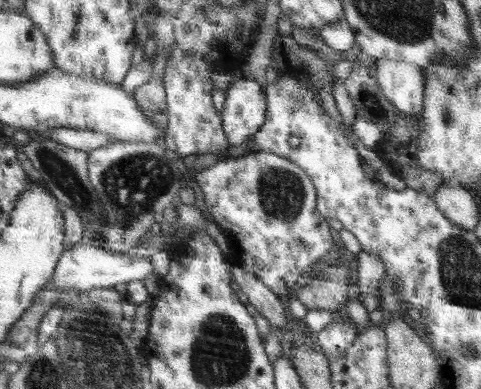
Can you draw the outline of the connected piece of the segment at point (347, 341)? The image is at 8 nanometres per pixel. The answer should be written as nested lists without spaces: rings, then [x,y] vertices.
[[[331,322],[323,330],[315,334],[324,356],[329,360],[339,360],[345,357],[348,350],[355,344],[359,329],[351,322]]]

